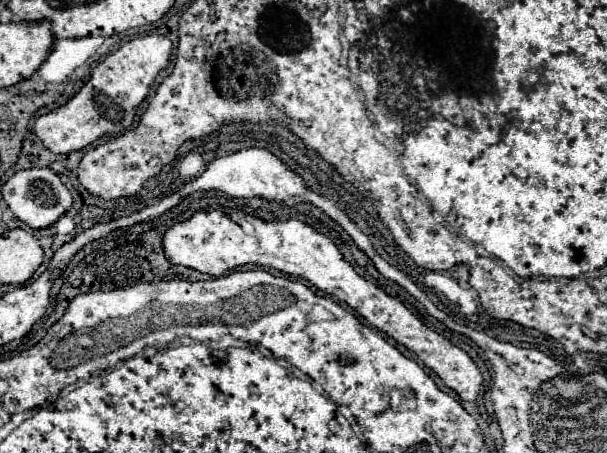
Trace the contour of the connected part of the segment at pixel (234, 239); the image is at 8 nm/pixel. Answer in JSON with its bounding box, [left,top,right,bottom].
[164,211,482,401]

